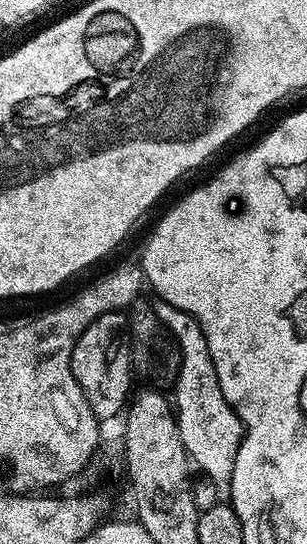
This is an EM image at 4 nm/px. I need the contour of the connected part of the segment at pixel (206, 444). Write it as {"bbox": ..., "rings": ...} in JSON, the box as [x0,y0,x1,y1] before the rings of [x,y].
{"bbox":[152,299,244,498],"rings":[[[161,299],[155,300],[152,306],[167,331],[178,342],[182,353],[182,365],[179,367],[177,381],[172,385],[172,401],[176,406],[178,430],[186,448],[186,456],[197,468],[198,465],[202,468],[201,472],[205,476],[214,481],[219,498],[229,498],[236,451],[244,436],[242,420],[234,414],[234,408],[220,391],[214,360],[196,319]]]}

